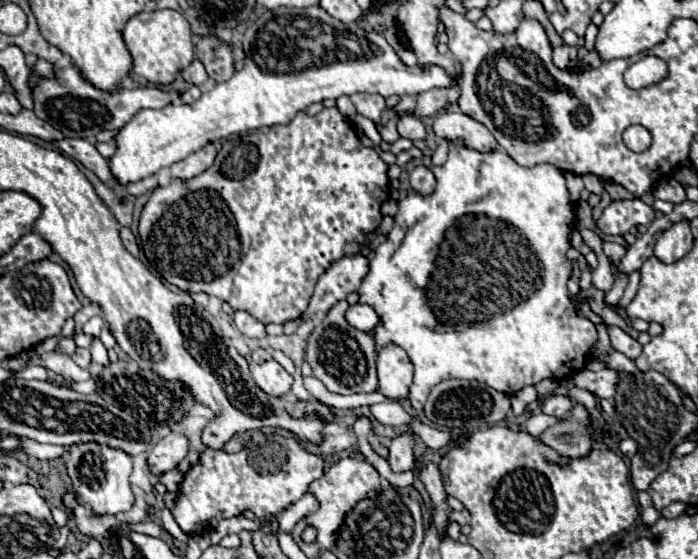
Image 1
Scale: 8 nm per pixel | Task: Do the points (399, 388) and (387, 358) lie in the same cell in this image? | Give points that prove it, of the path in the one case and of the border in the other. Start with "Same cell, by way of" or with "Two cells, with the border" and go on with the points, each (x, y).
Same cell, by way of (398, 372)

